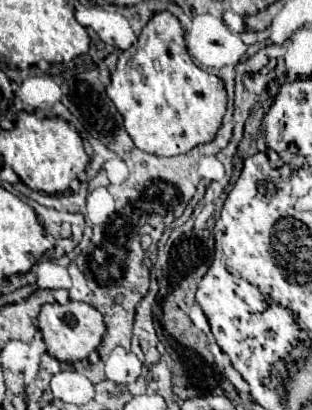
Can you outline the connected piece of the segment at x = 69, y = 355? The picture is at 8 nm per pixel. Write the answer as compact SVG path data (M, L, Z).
M72 300L64 306L60 306L58 302L44 304L38 314L38 328L44 336L46 350L50 352L50 356L58 356L58 360L70 364L74 360L86 360L100 346L100 340L106 332L102 314L94 306L86 302L72 302Z

